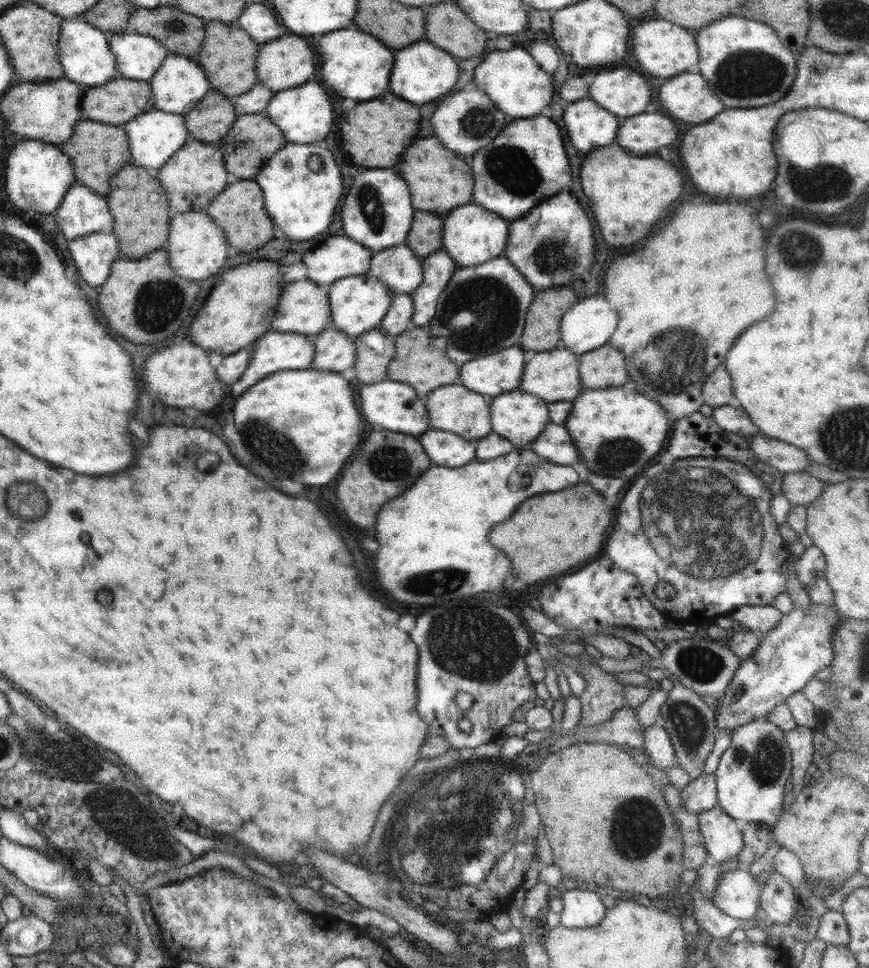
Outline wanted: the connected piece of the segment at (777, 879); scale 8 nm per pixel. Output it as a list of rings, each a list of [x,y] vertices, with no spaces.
[[[775,871],[769,872],[758,892],[759,912],[767,923],[784,926],[796,921],[798,904],[794,888]]]

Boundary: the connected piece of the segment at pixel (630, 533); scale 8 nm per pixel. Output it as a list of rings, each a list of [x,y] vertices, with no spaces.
[[[689,457],[685,459],[674,459],[673,462],[665,464],[657,459],[647,466],[641,474],[632,479],[626,485],[617,506],[615,522],[611,526],[611,532],[605,540],[605,554],[611,558],[611,562],[621,570],[632,574],[641,587],[644,597],[649,600],[651,606],[661,612],[665,619],[685,620],[688,622],[713,620],[715,616],[731,613],[738,606],[761,606],[770,605],[777,594],[785,592],[785,580],[787,580],[787,556],[788,551],[785,543],[777,531],[778,524],[770,517],[769,502],[771,492],[753,473],[743,465],[721,457],[699,458]]]

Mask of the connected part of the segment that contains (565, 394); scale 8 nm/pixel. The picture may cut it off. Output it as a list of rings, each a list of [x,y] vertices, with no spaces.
[[[555,346],[547,352],[532,353],[525,361],[518,388],[548,402],[571,402],[580,392],[578,381],[579,356],[566,348]]]

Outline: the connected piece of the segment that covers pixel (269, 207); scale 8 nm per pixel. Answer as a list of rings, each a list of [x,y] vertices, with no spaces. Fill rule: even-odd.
[[[286,142],[258,168],[251,180],[261,189],[264,209],[274,229],[279,228],[289,240],[295,242],[309,240],[327,230],[343,192],[339,168],[335,166],[331,152],[322,144]],[[311,154],[318,154],[323,163],[323,168],[317,172],[307,167],[307,158]]]

